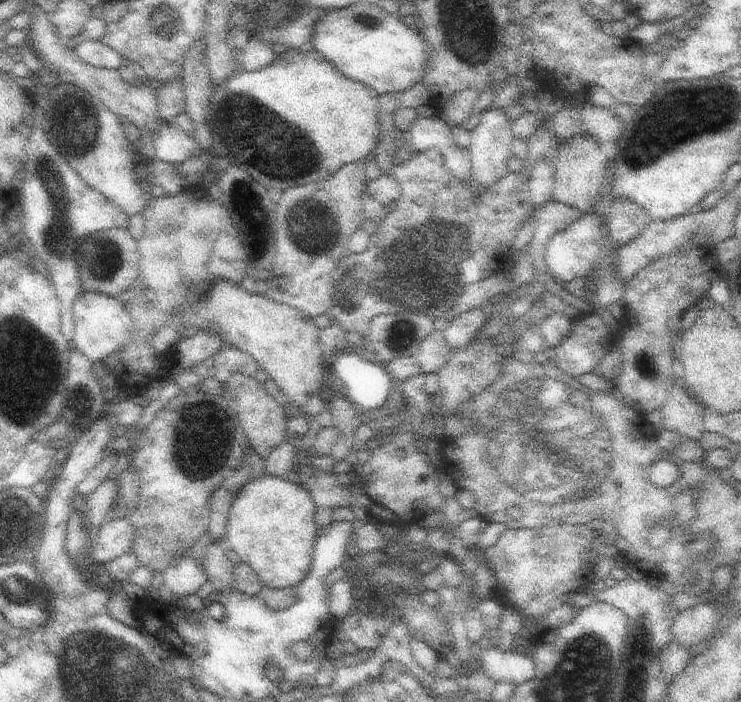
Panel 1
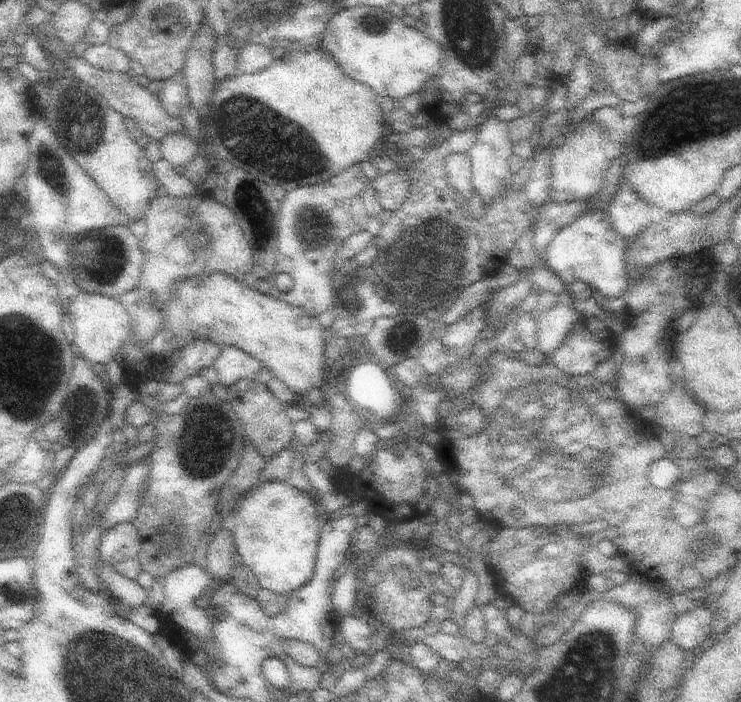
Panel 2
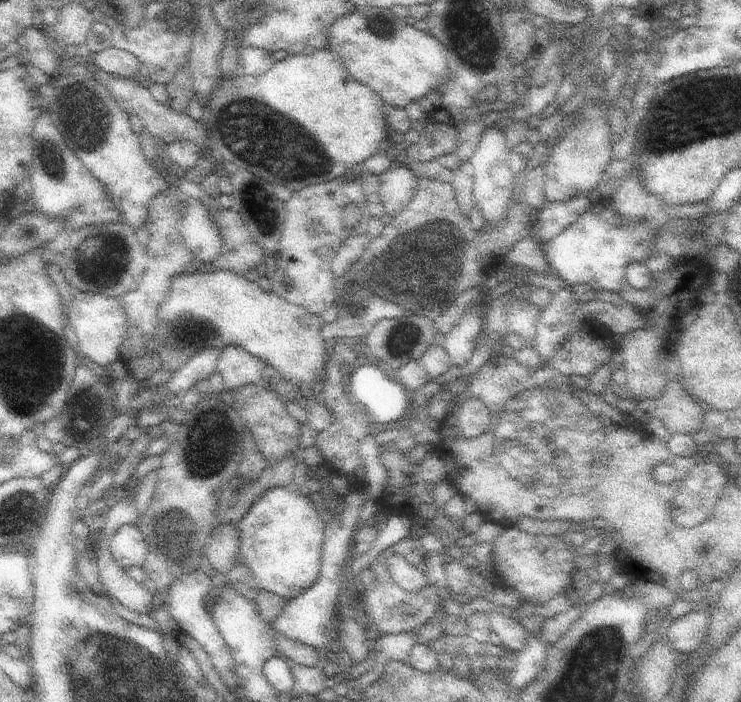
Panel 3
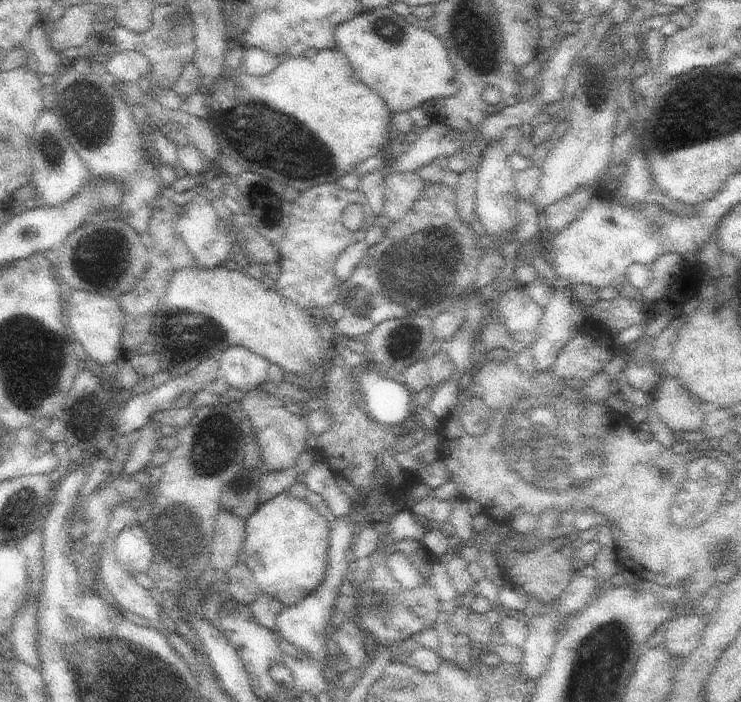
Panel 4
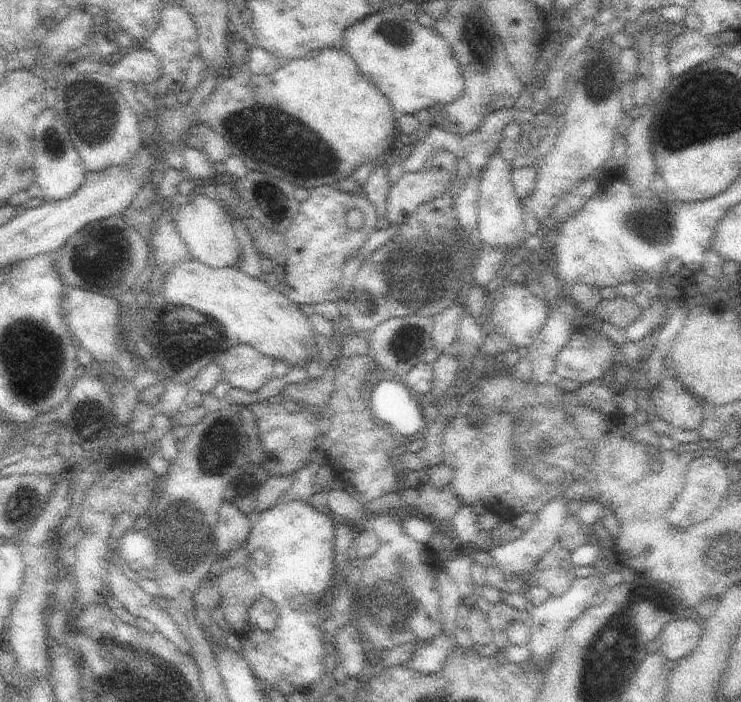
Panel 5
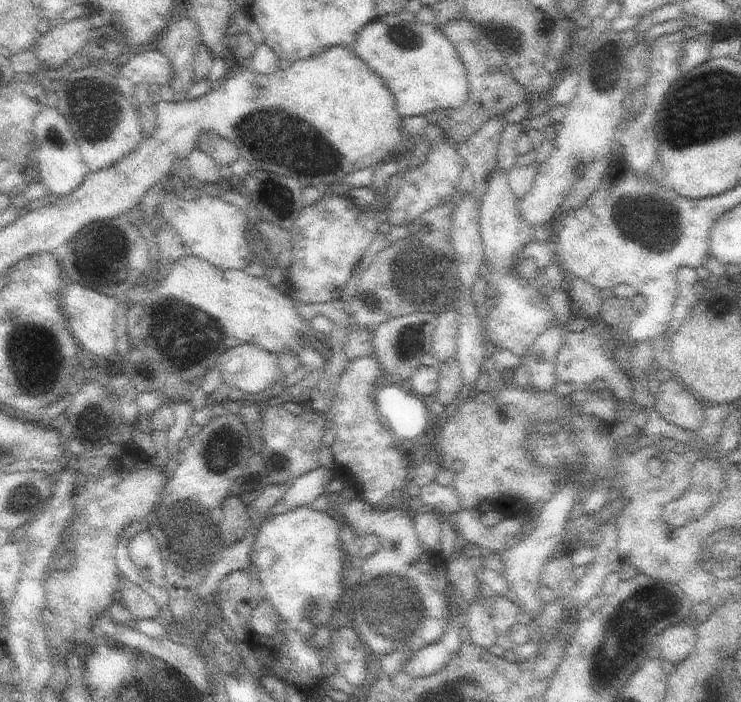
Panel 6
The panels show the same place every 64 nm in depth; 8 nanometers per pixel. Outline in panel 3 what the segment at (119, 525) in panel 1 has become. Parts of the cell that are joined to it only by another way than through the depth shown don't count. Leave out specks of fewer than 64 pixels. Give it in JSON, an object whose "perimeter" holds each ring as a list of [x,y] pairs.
{"perimeter":[[[121,526],[111,538],[111,554],[115,562],[125,570],[129,570],[131,566],[143,568],[149,554],[149,546],[137,526]]]}

